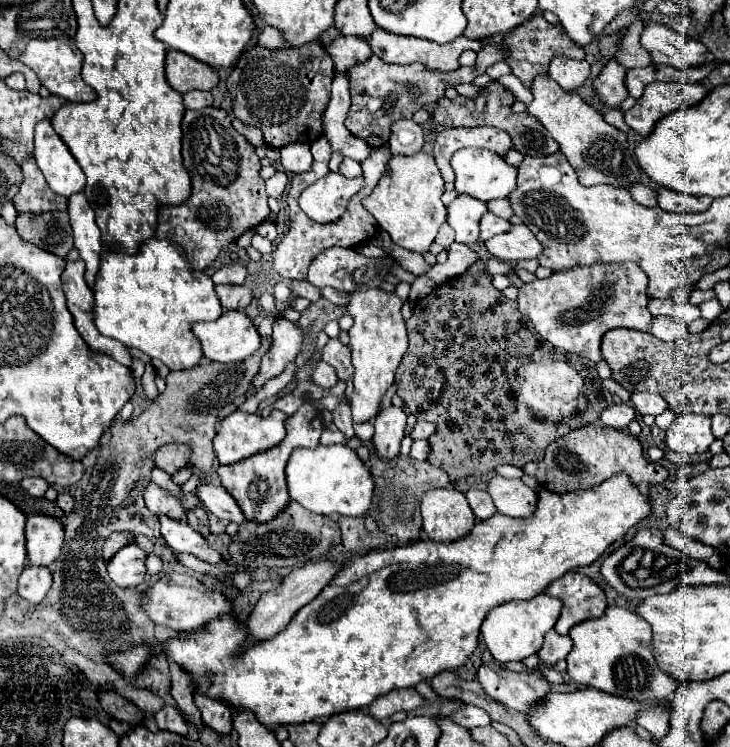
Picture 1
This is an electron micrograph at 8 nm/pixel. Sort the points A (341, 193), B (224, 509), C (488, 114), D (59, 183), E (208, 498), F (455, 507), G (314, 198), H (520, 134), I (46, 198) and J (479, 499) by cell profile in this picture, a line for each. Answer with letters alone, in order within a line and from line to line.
A G
B E
C H
D
F
I
J

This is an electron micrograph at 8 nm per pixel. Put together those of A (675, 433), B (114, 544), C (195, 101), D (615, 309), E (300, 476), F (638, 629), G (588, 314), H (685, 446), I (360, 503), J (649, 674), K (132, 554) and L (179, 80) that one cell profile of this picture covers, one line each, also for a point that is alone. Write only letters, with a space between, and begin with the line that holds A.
A H
B
C
D G
E I
F J
K
L

